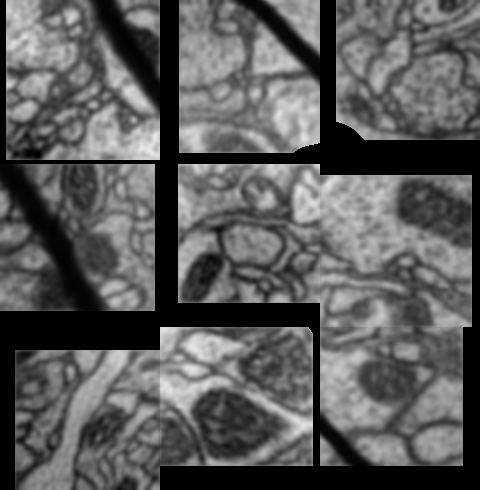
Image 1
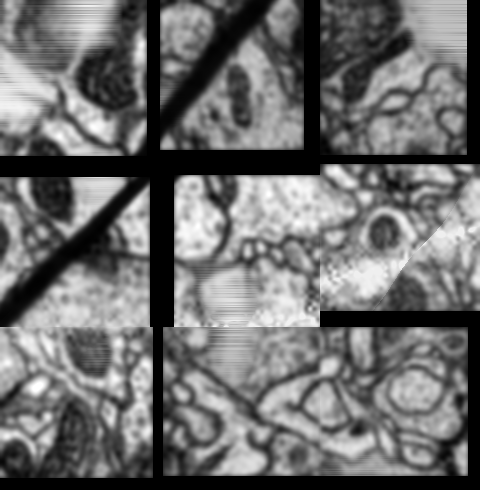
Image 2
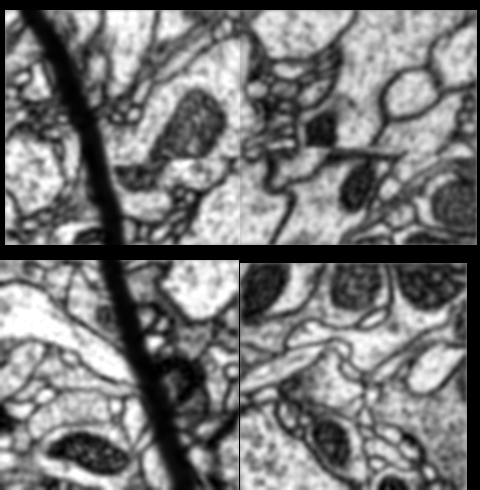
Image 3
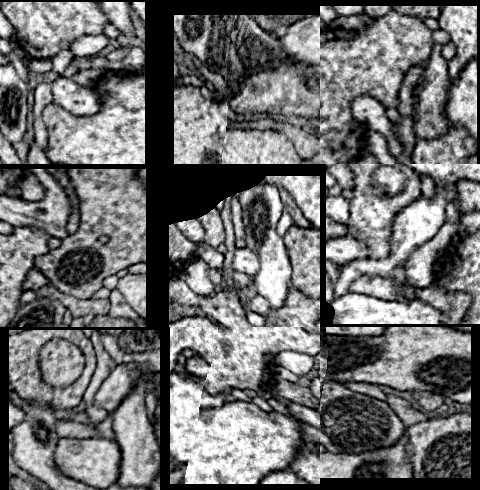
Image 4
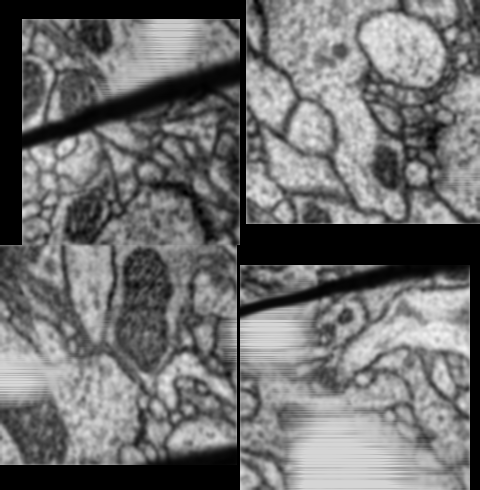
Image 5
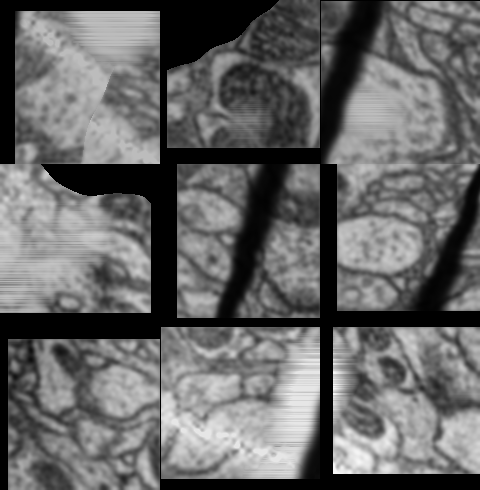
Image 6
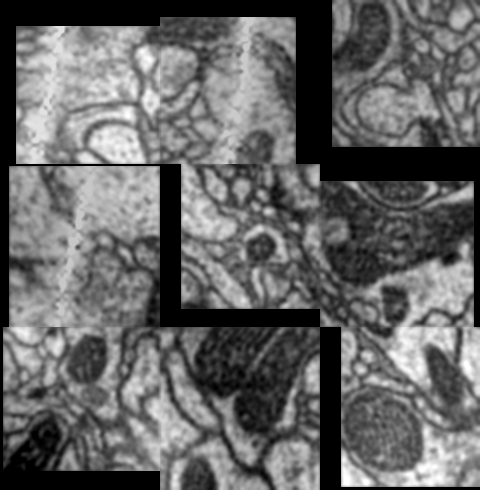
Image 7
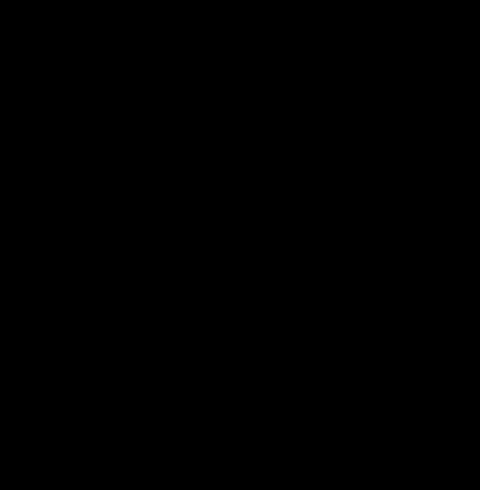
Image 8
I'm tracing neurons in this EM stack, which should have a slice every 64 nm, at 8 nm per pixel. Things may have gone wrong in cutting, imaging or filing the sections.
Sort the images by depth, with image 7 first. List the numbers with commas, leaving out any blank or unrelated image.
7, 2, 4, 1, 3, 5, 6

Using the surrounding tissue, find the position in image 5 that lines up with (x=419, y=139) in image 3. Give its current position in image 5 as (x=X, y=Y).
(x=289, y=168)

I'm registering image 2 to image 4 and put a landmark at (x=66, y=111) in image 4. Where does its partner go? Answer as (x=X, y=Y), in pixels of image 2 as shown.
(x=342, y=189)

